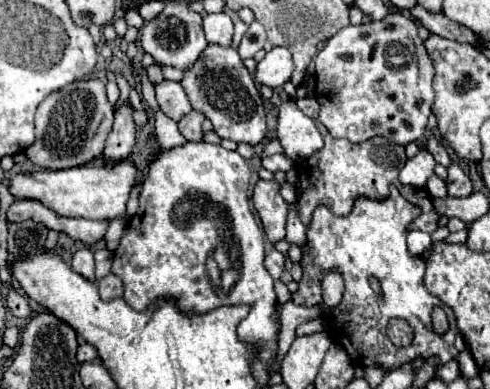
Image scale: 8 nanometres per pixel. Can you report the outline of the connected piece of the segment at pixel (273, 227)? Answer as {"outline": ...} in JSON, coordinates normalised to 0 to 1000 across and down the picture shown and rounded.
{"outline":[[[527,463],[514,499],[518,535],[535,566],[539,596],[551,622],[580,617],[584,607],[584,560],[588,560],[588,519],[571,504],[567,468]]]}

